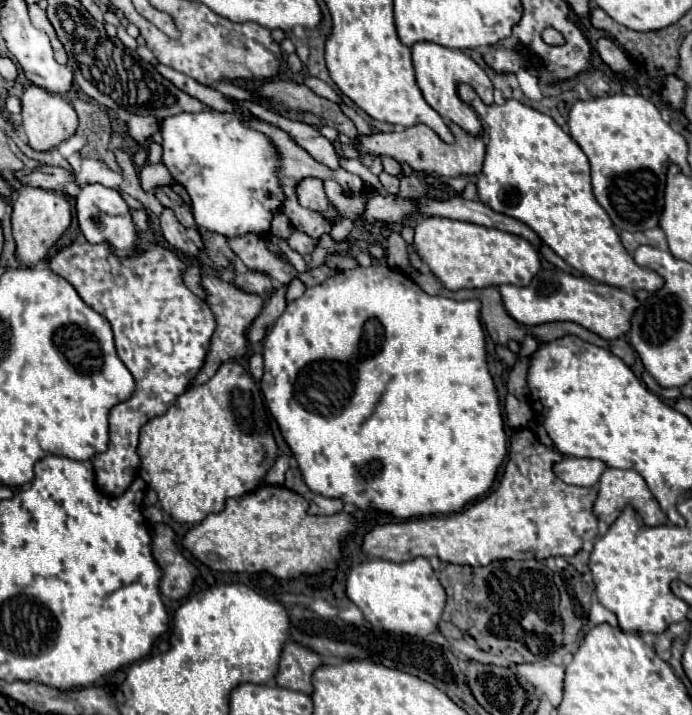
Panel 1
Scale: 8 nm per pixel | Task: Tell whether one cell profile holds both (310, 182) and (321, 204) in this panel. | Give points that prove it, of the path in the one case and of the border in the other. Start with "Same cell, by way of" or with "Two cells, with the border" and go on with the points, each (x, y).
Same cell, by way of (318, 193)

